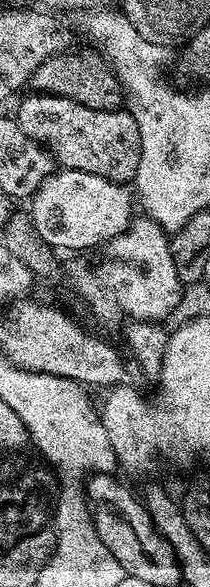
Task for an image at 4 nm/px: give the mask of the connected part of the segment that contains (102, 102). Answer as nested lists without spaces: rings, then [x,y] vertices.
[[[96,49],[76,50],[43,60],[43,64],[39,64],[39,68],[35,68],[35,72],[29,75],[28,89],[39,94],[58,94],[61,98],[75,100],[96,110],[122,109],[123,87],[117,75],[113,73],[113,67]]]

